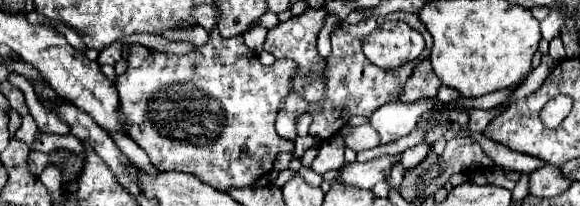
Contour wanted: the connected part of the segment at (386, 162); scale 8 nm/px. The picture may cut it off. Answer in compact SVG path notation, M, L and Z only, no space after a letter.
M400 153L396 155L384 155L380 159L374 161L366 161L366 163L344 163L342 173L338 177L338 181L348 183L348 185L358 185L362 189L372 189L378 181L384 181L392 167L396 163L400 163Z

